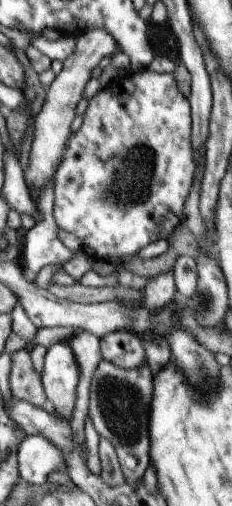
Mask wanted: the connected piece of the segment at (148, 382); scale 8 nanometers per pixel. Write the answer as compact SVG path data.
M102 359L102 362L98 365L98 368L92 375L90 385L90 399L88 414L92 419L92 425L96 432L105 439L108 439L112 446L116 449L119 462L123 464L123 475L125 481L128 481L132 487L138 485L138 481L143 480L146 469L151 464L150 460L150 403L152 403L152 389L153 377L152 371L148 363L144 363L142 367L138 369L123 369L118 368L116 365Z

